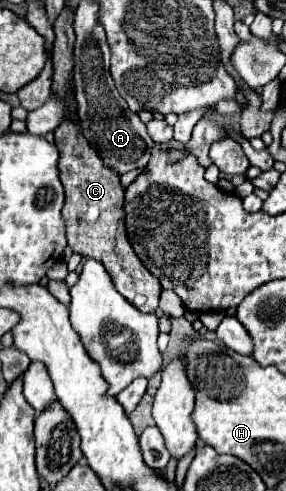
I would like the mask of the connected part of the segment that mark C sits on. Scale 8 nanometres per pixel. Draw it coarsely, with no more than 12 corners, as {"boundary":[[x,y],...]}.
{"boundary":[[80,122],[56,128],[68,246],[154,312],[162,286],[134,254],[124,188]]}

